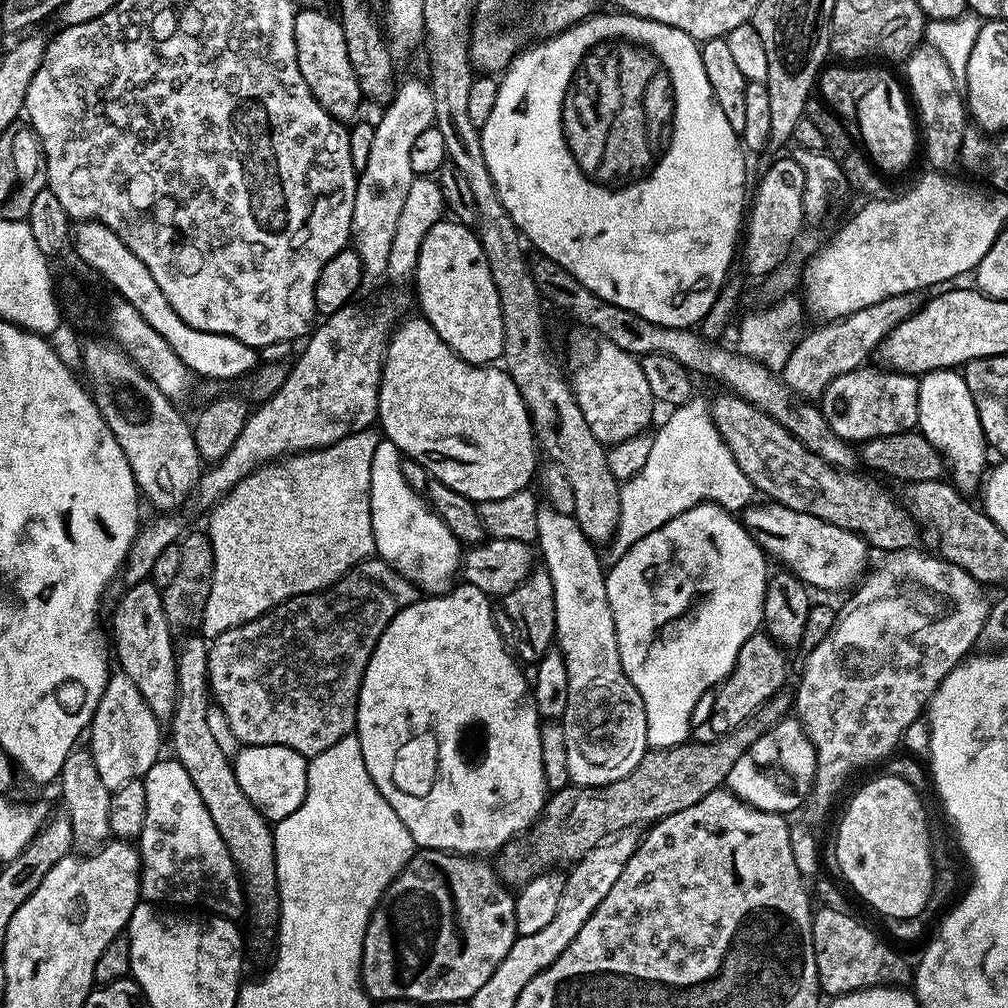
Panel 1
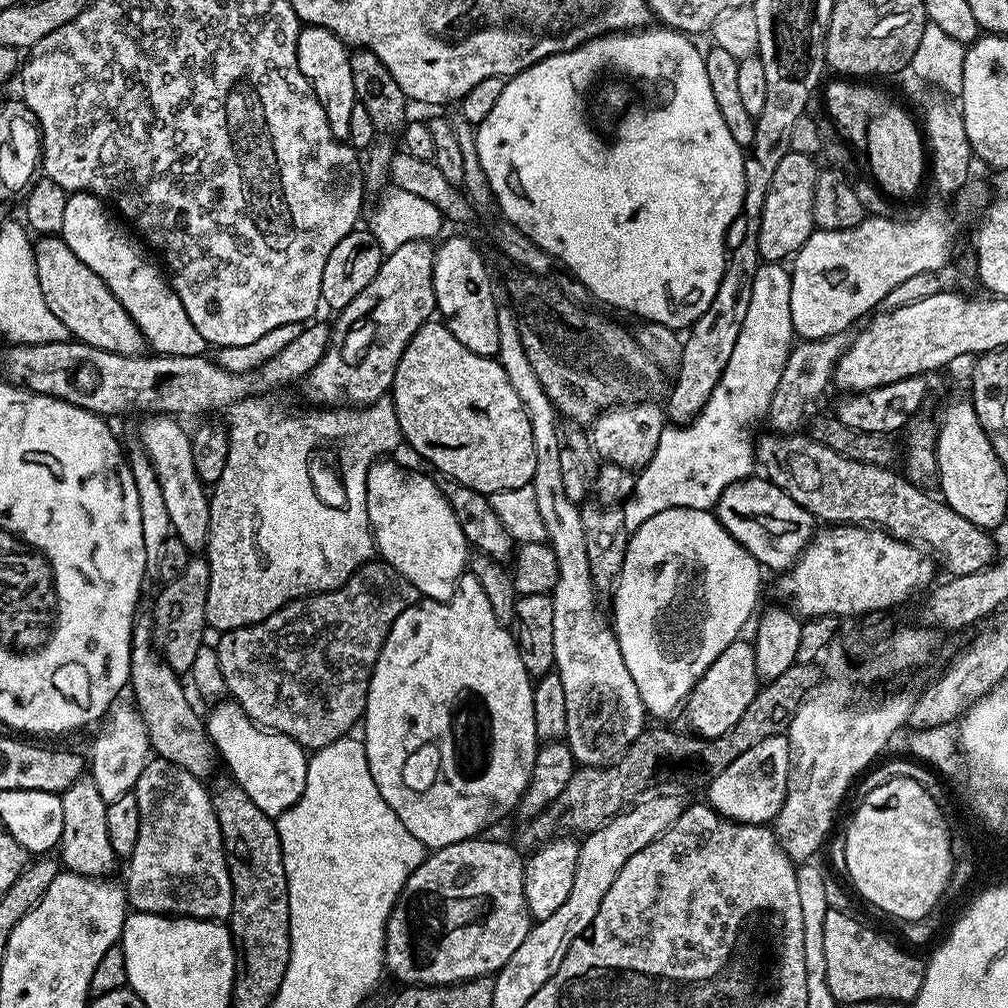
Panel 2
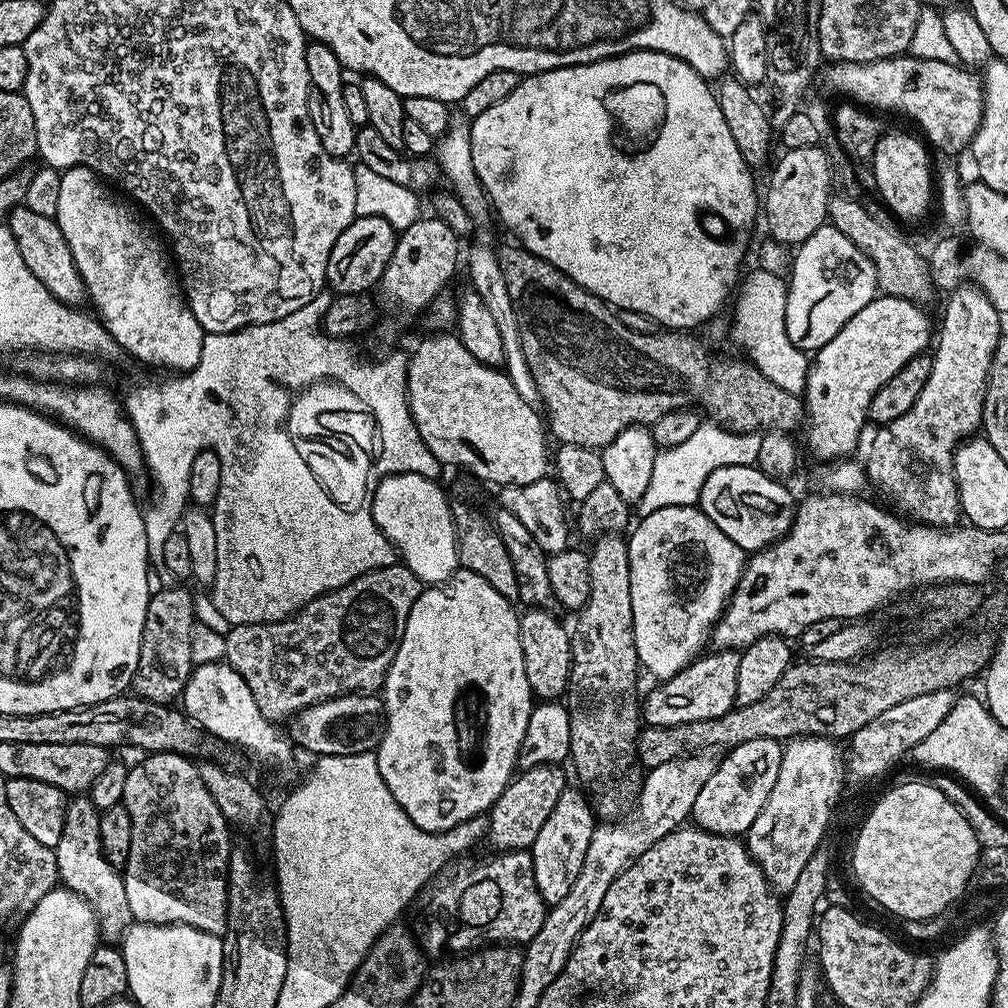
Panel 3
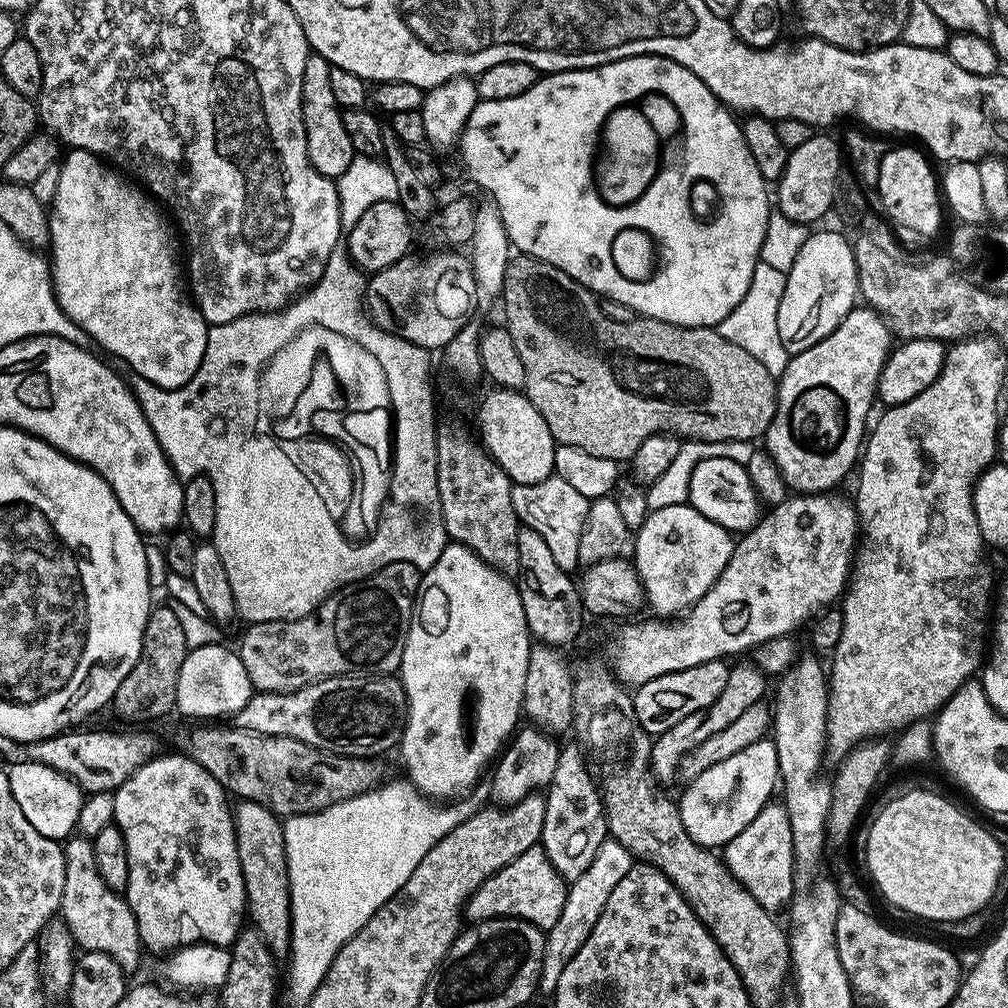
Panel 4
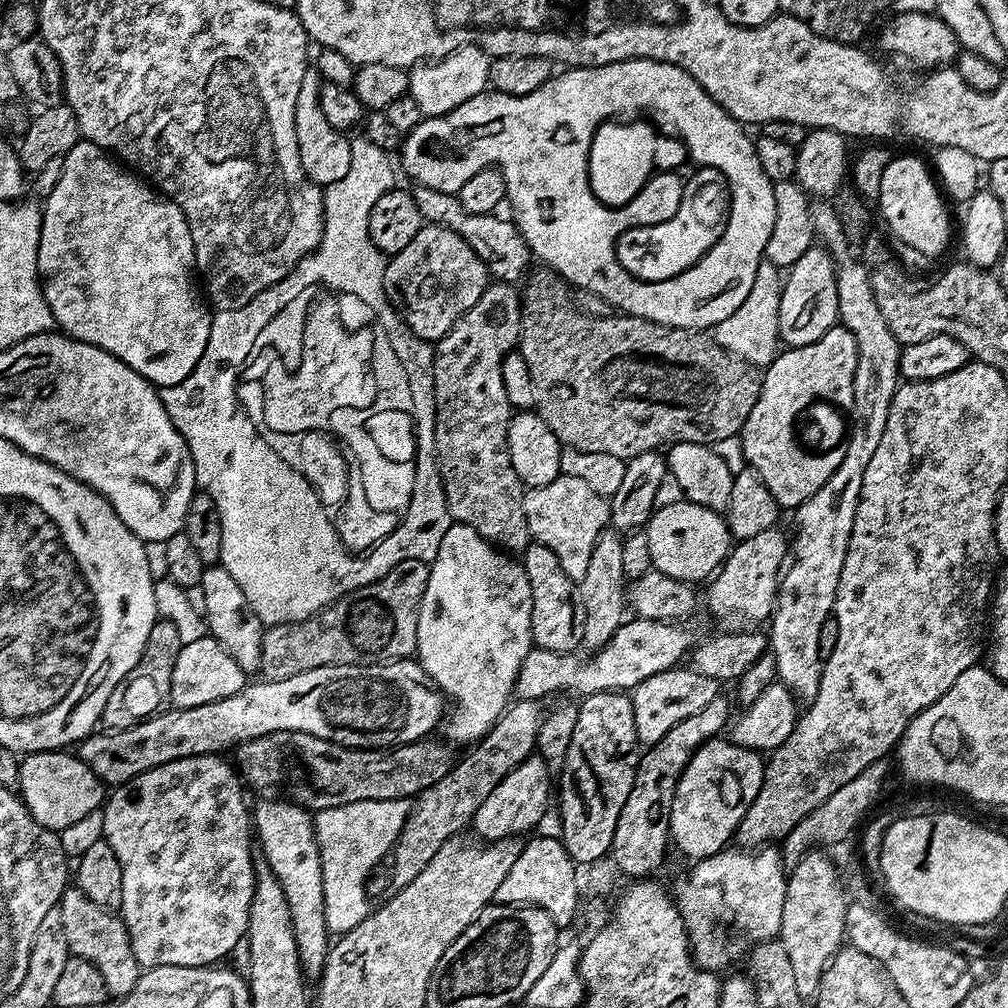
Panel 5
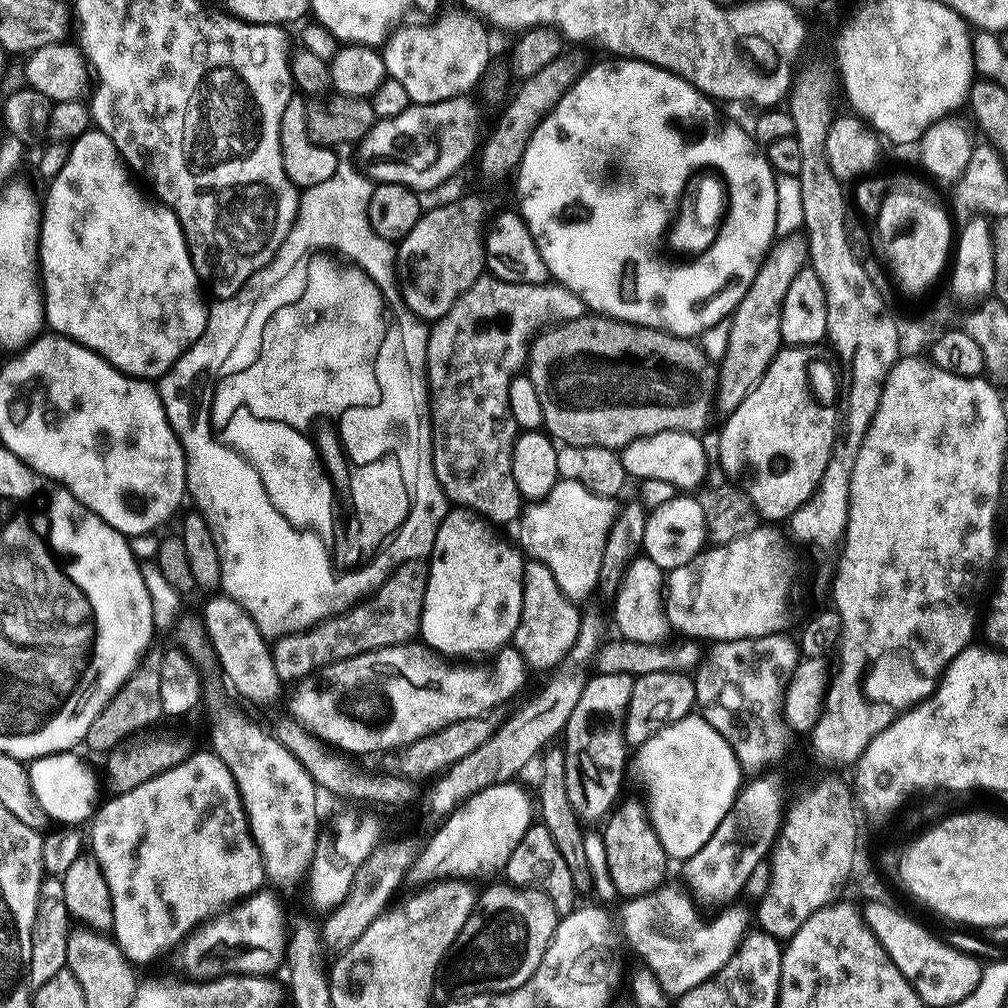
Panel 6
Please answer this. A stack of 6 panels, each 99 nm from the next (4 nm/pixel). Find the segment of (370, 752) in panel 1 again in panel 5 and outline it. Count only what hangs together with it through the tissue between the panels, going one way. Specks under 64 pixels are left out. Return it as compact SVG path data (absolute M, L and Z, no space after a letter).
M449 523L446 534L442 534L438 554L430 561L426 590L422 594L418 614L415 651L425 677L450 698L450 715L442 724L449 741L471 745L487 735L504 712L509 703L508 696L510 700L514 692L520 663L530 650L531 599L528 575L519 559L497 550L480 537L478 530L465 524Z

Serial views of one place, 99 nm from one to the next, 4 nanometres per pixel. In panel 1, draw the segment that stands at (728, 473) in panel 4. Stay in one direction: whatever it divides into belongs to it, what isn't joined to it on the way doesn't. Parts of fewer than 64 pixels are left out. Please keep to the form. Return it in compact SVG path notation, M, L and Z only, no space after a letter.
M759 502L753 503L751 506L744 509L742 513L742 523L745 528L747 528L748 533L756 539L756 545L762 549L773 561L777 560L777 565L783 566L787 571L792 572L798 577L798 579L803 580L805 585L809 589L815 590L815 588L821 588L824 592L844 592L847 593L849 590L855 589L857 585L863 581L866 573L869 571L870 565L868 565L868 552L870 553L870 545L867 540L863 540L857 532L851 532L850 530L842 530L842 526L834 526L830 522L822 522L822 518L814 518L810 514L802 514L798 510L790 510L786 506L781 504L774 504L771 502L760 502L764 504L759 504Z

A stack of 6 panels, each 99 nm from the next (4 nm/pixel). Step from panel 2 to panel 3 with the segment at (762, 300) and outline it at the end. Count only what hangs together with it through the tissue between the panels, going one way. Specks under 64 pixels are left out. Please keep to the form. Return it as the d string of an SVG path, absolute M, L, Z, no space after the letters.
M715 422L701 423L700 428L695 430L686 442L673 448L657 451L654 474L650 474L650 486L646 490L646 494L642 494L642 498L638 501L639 515L641 517L649 516L654 514L654 510L662 510L670 506L686 508L695 505L700 499L700 491L706 478L710 478L710 474L714 474L714 470L718 470L722 466L755 465L758 458L759 442L760 436L754 432L731 432L729 428Z

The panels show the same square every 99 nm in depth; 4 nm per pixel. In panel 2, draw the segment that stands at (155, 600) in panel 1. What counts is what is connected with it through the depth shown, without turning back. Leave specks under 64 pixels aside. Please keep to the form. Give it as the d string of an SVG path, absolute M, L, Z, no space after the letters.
M140 614L136 617L135 627L132 629L132 649L130 650L130 674L128 684L132 696L134 707L139 712L142 722L148 731L148 742L151 751L159 759L169 760L170 763L178 765L182 770L186 770L192 776L207 778L212 772L212 767L218 764L218 753L213 745L212 739L208 736L208 730L202 716L192 709L192 704L188 701L188 696L184 693L184 688L180 685L181 677L173 671L169 664L160 657L156 651L155 643L152 639L152 618L148 614Z

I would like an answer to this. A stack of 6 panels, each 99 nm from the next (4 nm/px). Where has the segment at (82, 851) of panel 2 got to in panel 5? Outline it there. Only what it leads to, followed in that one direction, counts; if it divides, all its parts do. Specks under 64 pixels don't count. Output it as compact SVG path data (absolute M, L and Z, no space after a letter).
M67 887L60 896L58 905L58 916L60 912L58 931L68 943L69 953L86 958L88 963L104 976L111 995L119 998L130 994L132 985L138 982L142 969L132 953L130 938L123 920L119 915L112 913L111 916L108 910L107 907L94 903L81 888Z

